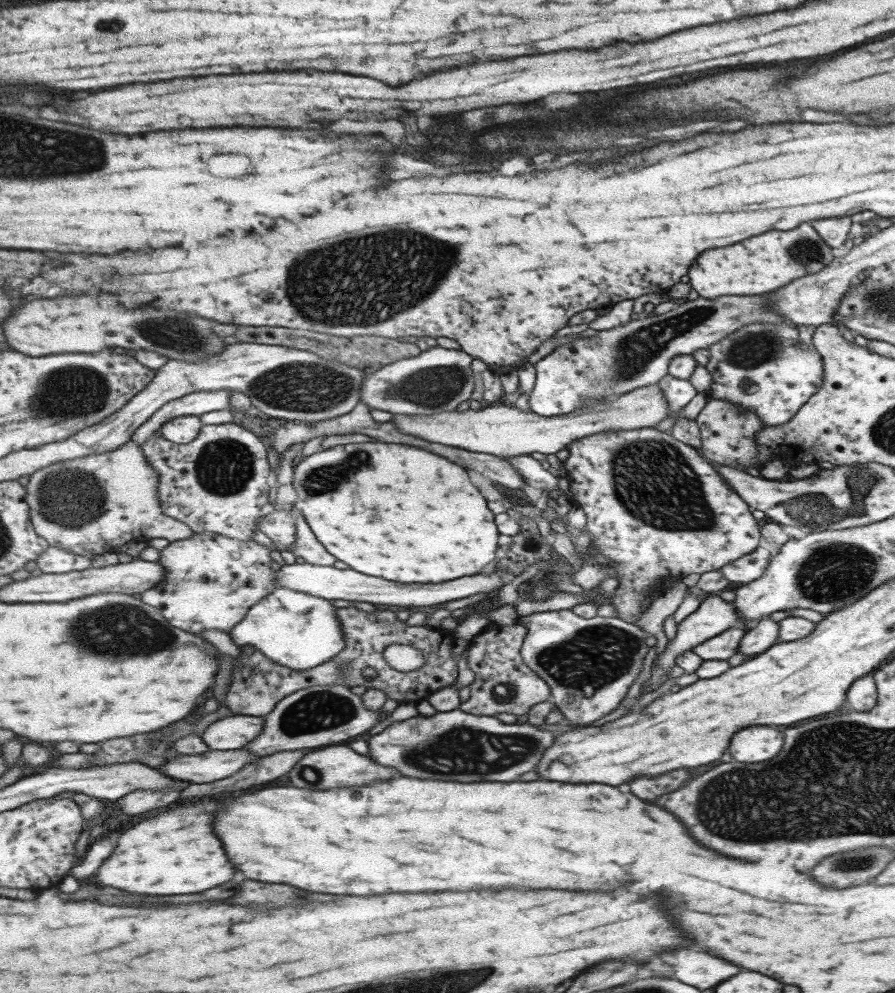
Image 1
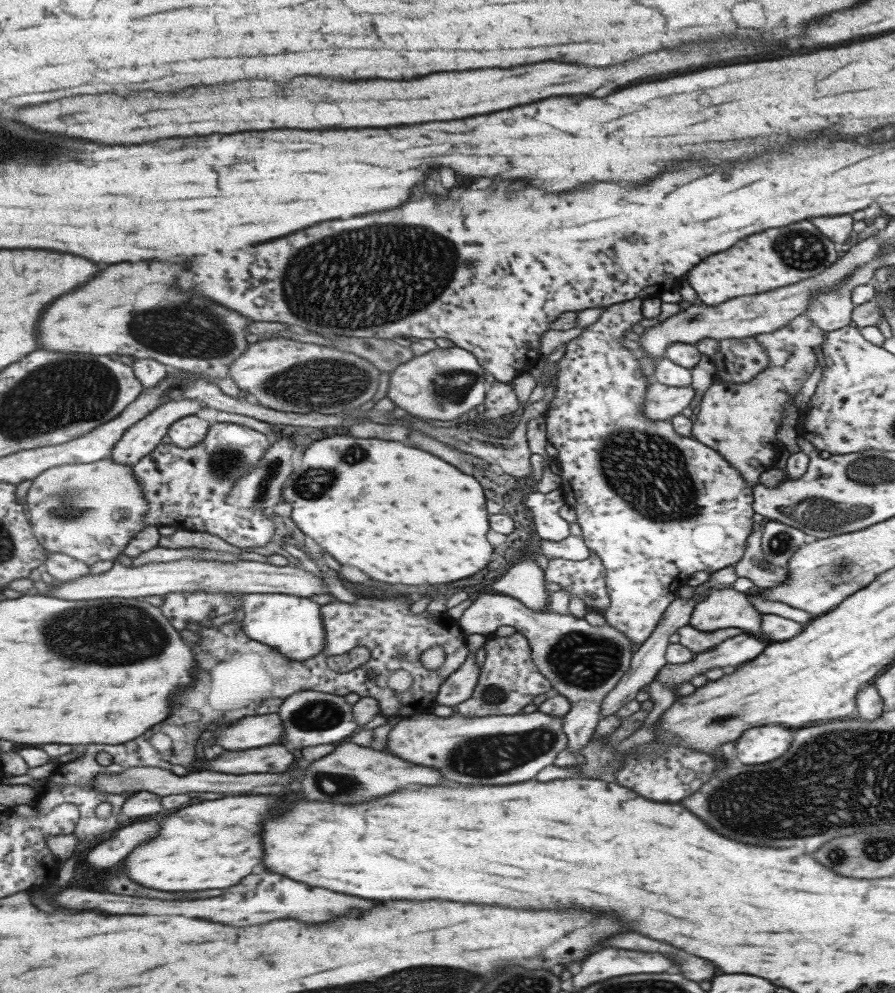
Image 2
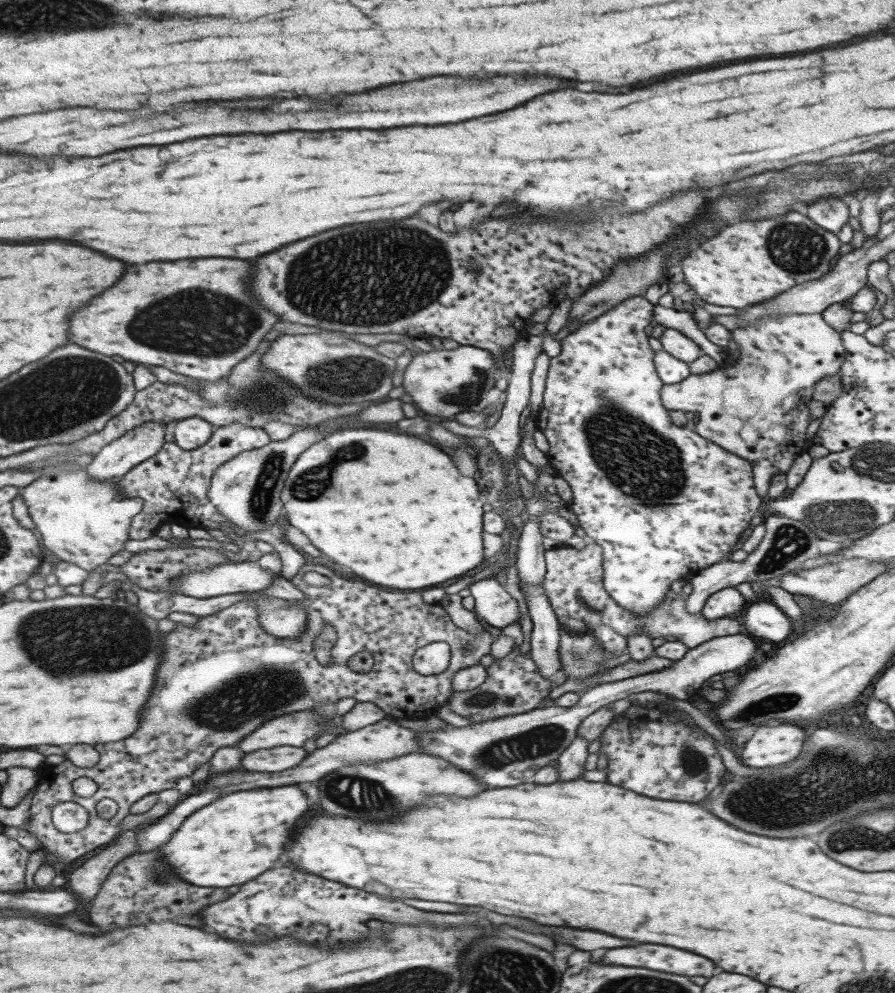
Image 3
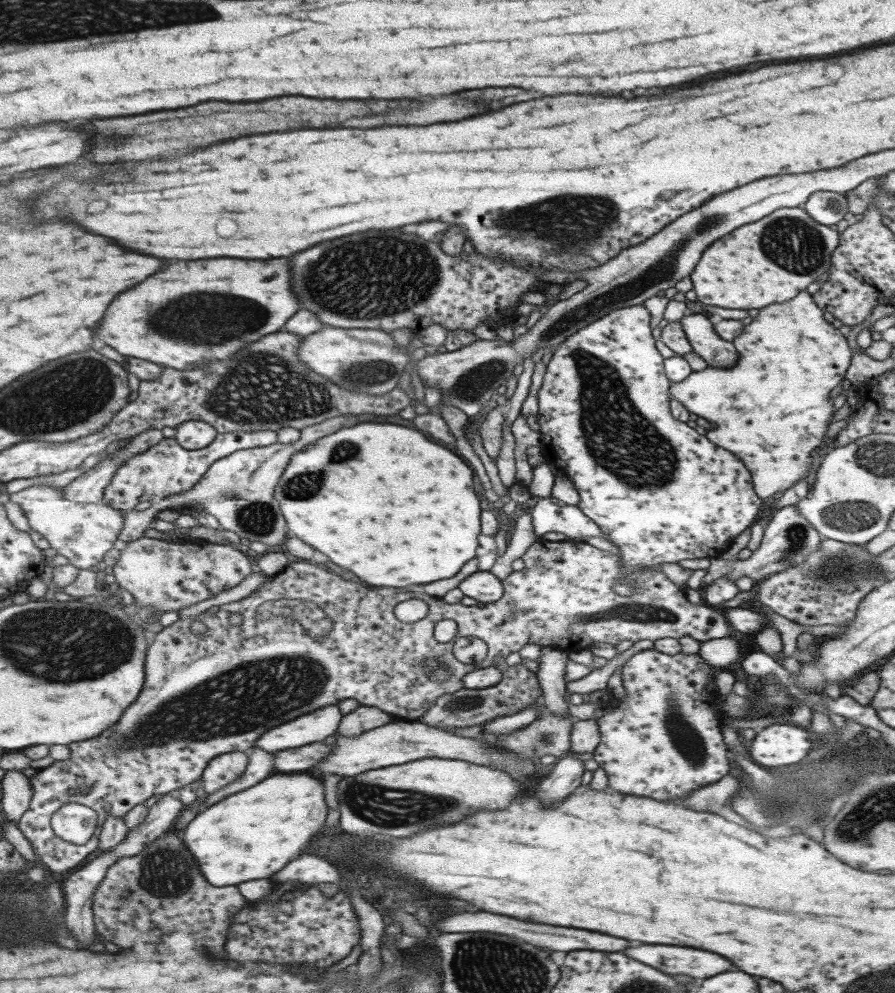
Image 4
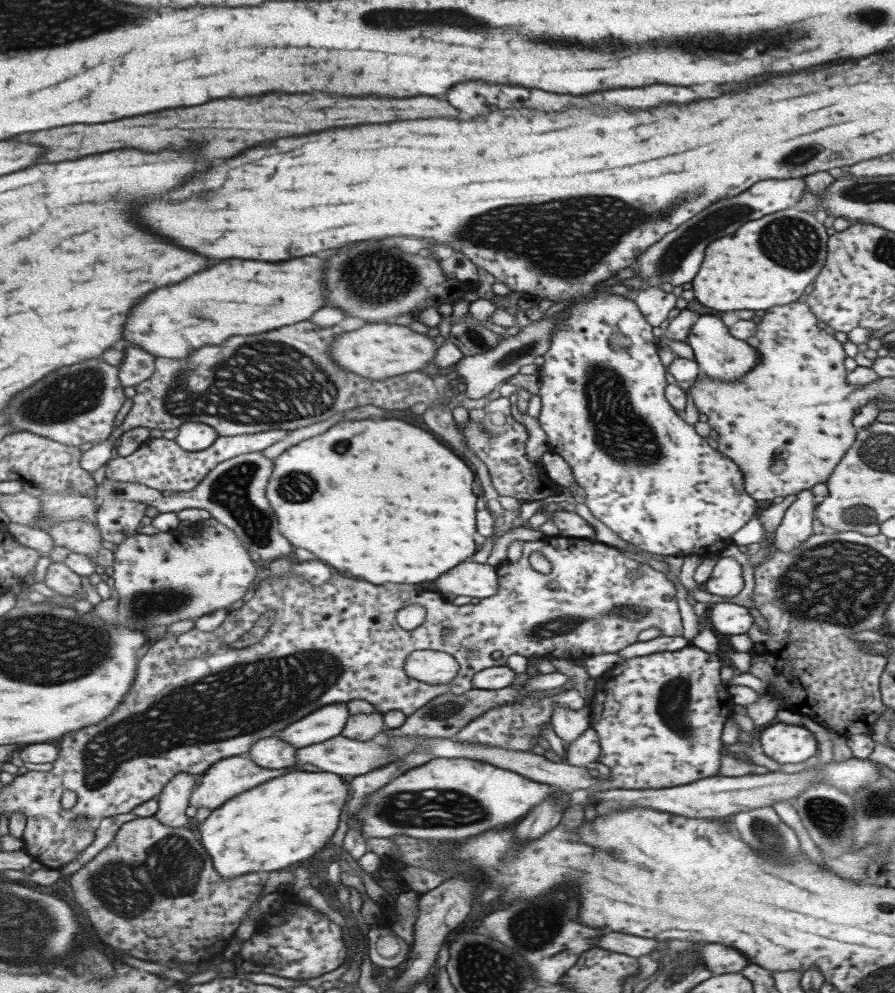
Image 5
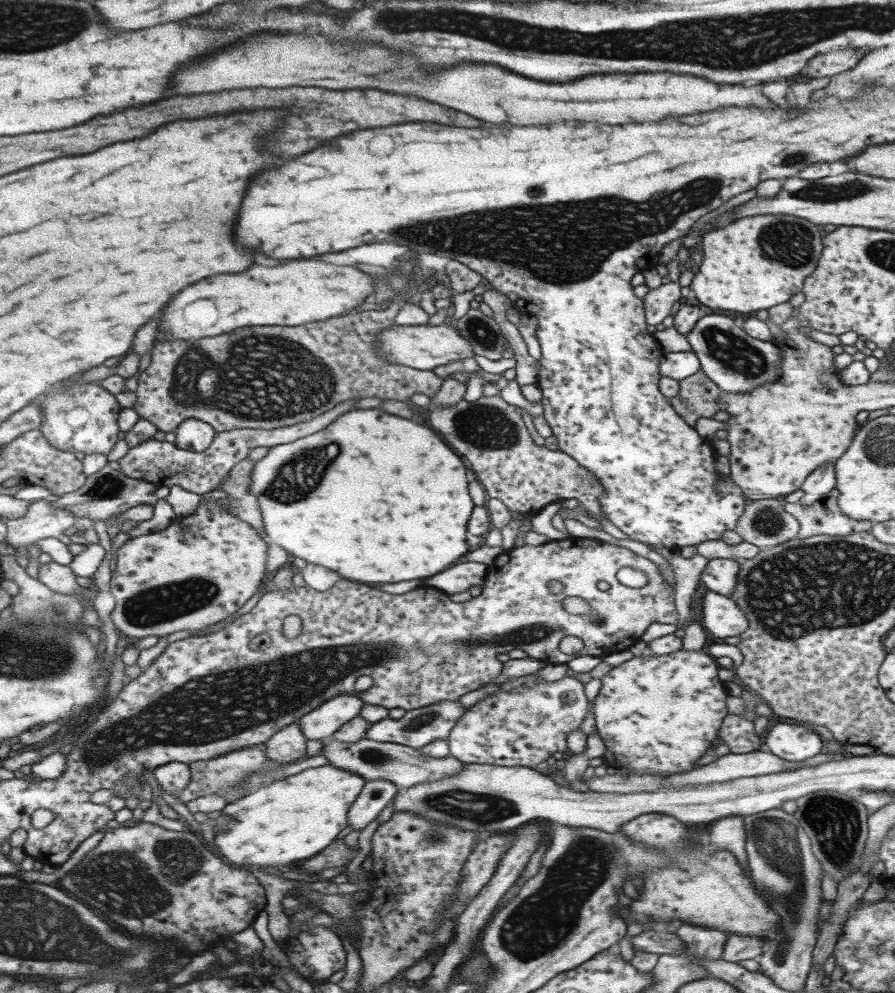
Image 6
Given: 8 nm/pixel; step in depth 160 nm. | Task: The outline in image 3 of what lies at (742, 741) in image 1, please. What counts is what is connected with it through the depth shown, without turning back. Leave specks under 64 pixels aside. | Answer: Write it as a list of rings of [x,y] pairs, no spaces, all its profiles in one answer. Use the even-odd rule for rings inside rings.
[[[791,724],[761,726],[743,744],[739,760],[741,764],[751,766],[751,768],[787,764],[793,758],[797,758],[803,738],[805,738],[803,730]]]

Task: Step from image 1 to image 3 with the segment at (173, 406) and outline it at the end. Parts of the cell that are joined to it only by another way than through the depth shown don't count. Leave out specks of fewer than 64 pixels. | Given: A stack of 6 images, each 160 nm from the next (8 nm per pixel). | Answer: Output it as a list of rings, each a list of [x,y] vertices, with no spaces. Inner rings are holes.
[[[147,422],[105,446],[91,464],[85,466],[95,480],[118,480],[134,466],[164,449],[165,423]]]

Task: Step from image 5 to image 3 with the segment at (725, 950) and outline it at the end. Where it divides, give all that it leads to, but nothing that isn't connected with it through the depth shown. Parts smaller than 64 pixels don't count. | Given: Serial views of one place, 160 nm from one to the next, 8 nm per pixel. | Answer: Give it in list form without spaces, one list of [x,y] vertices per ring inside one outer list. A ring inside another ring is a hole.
[[[637,944],[625,948],[611,948],[607,950],[599,962],[603,964],[617,964],[617,966],[637,966],[649,968],[679,976],[713,976],[715,966],[711,960],[697,956],[693,952],[685,952],[671,946],[659,944]]]

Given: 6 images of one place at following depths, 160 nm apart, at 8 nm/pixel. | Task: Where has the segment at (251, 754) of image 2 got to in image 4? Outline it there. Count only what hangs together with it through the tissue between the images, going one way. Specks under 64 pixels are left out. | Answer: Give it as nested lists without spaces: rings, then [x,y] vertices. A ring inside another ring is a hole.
[[[315,742],[309,746],[299,746],[299,748],[277,752],[273,758],[273,766],[279,772],[301,772],[321,762],[329,752],[331,752],[329,744]]]

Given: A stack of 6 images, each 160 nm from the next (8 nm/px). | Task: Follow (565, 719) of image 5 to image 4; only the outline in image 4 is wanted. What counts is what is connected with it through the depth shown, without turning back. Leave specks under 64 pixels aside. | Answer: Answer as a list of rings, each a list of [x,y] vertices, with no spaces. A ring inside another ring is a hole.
[[[541,646],[537,659],[536,679],[542,691],[541,701],[546,712],[556,716],[568,716],[565,702],[566,682],[563,679],[567,654],[559,648]]]

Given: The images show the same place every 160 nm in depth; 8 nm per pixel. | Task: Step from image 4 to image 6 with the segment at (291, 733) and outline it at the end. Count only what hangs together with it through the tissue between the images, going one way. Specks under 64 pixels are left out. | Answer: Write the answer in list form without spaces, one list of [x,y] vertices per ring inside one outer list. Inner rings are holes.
[[[343,693],[343,696],[329,698],[322,702],[315,710],[303,714],[299,718],[299,728],[307,740],[323,740],[331,736],[341,724],[355,718],[361,710],[363,702],[351,693]]]

